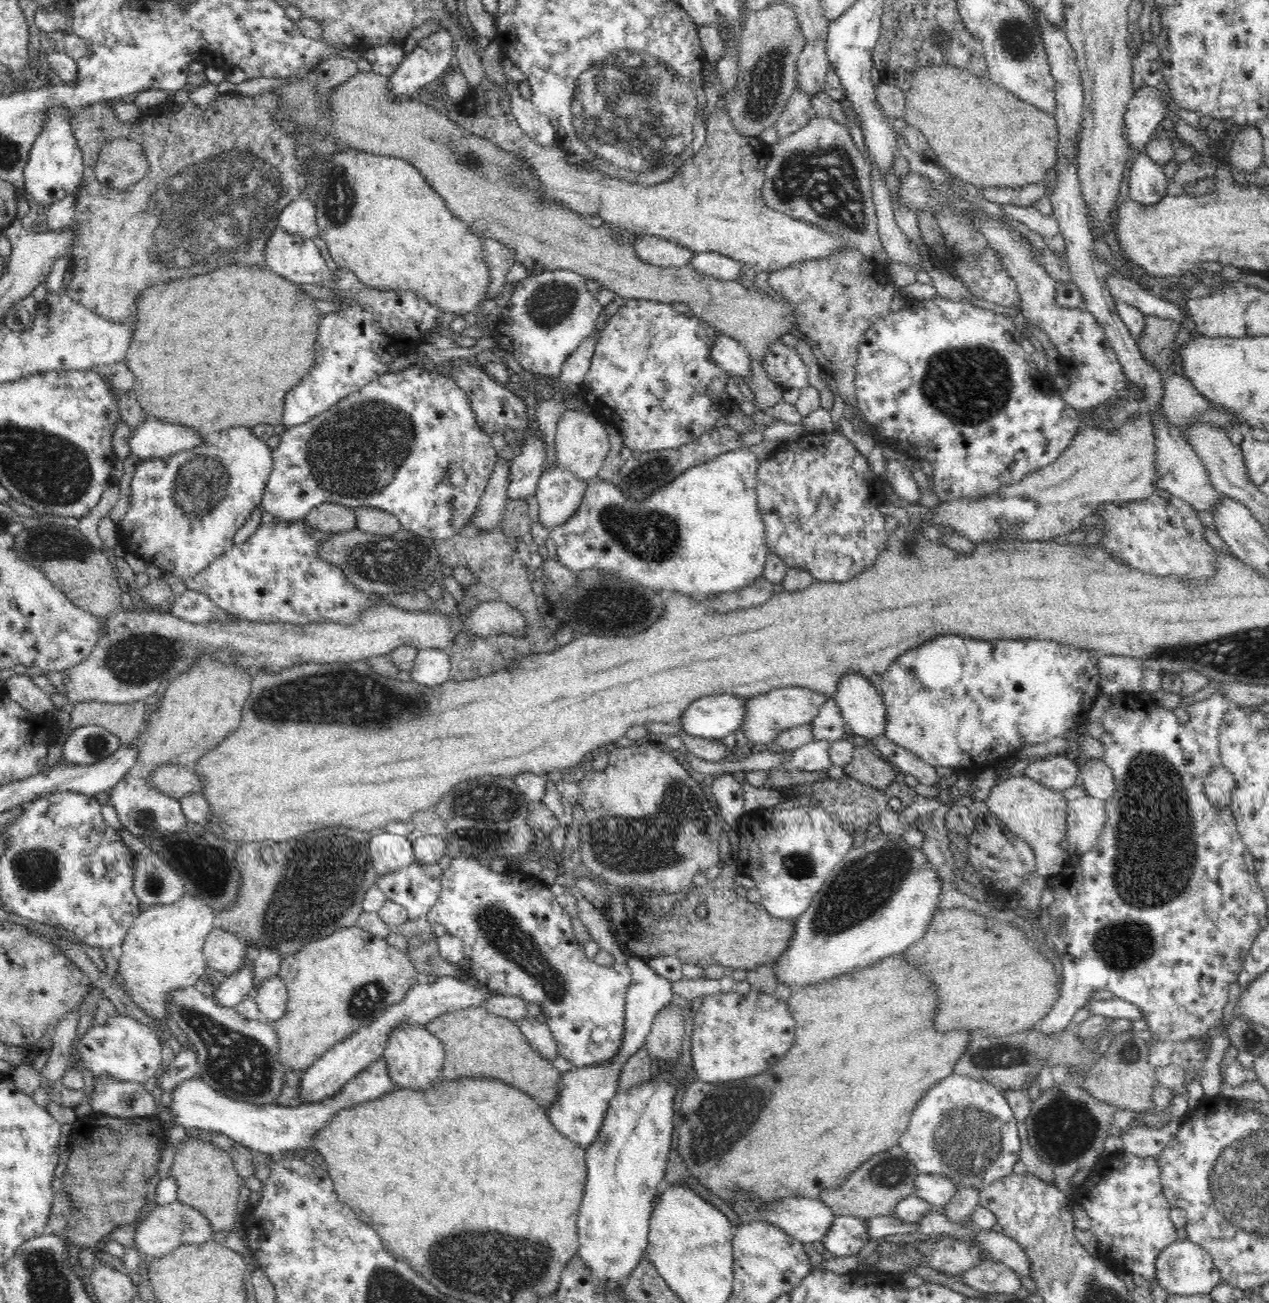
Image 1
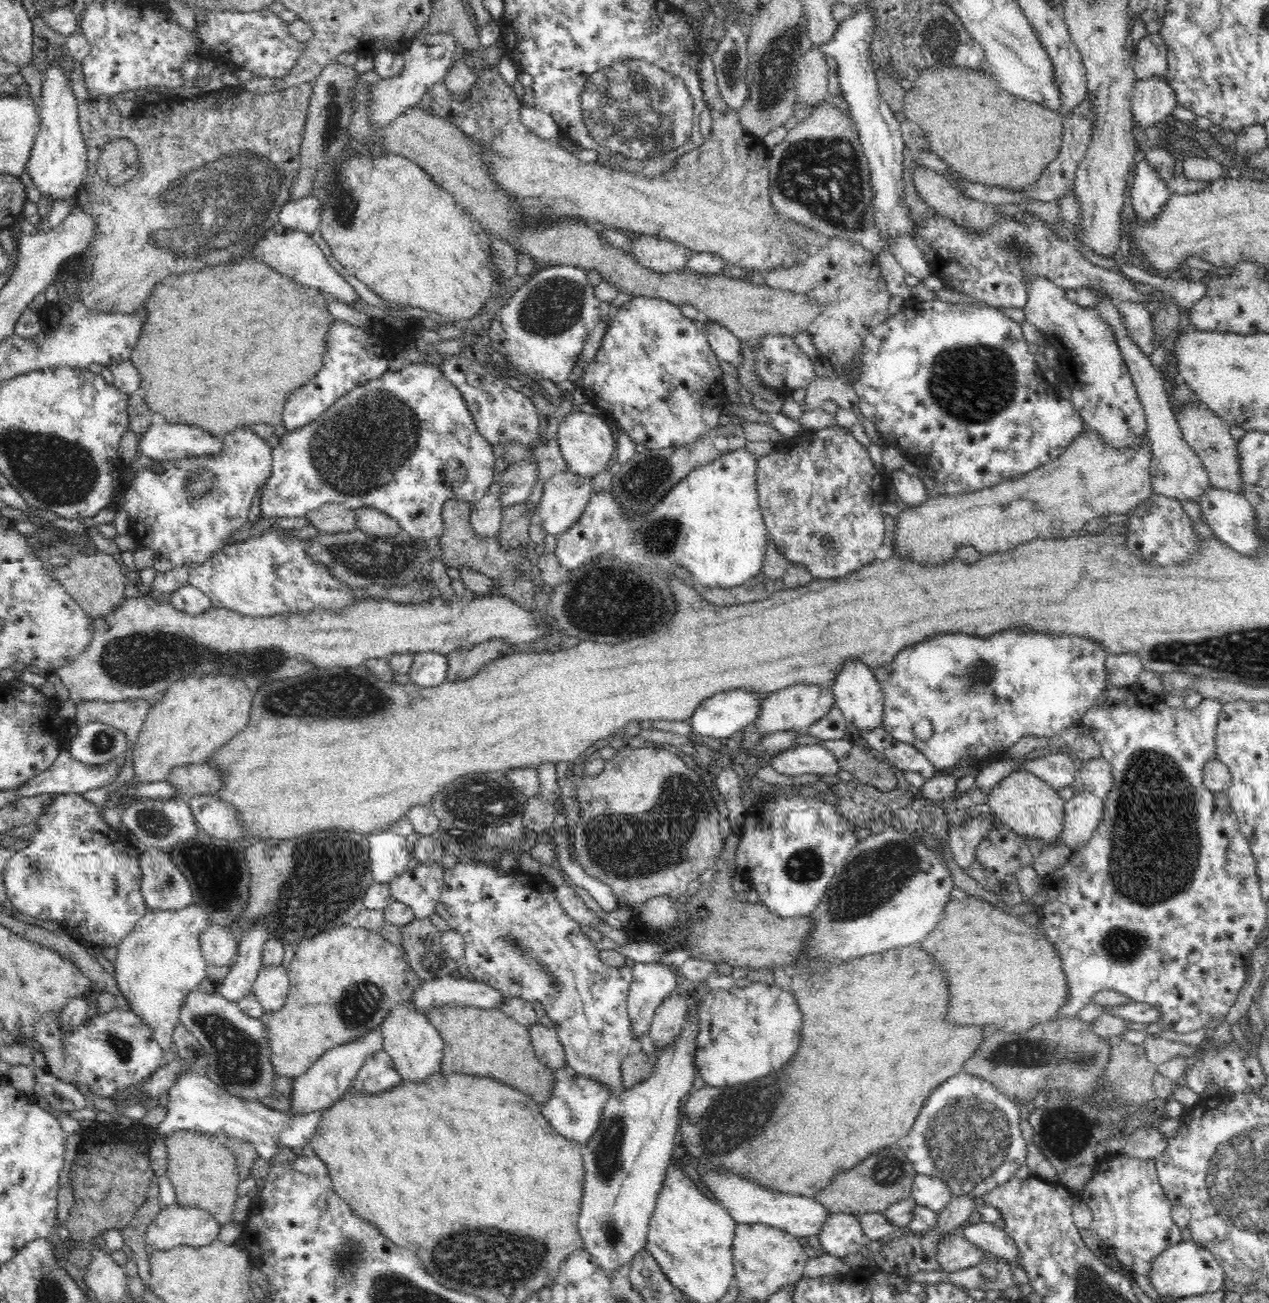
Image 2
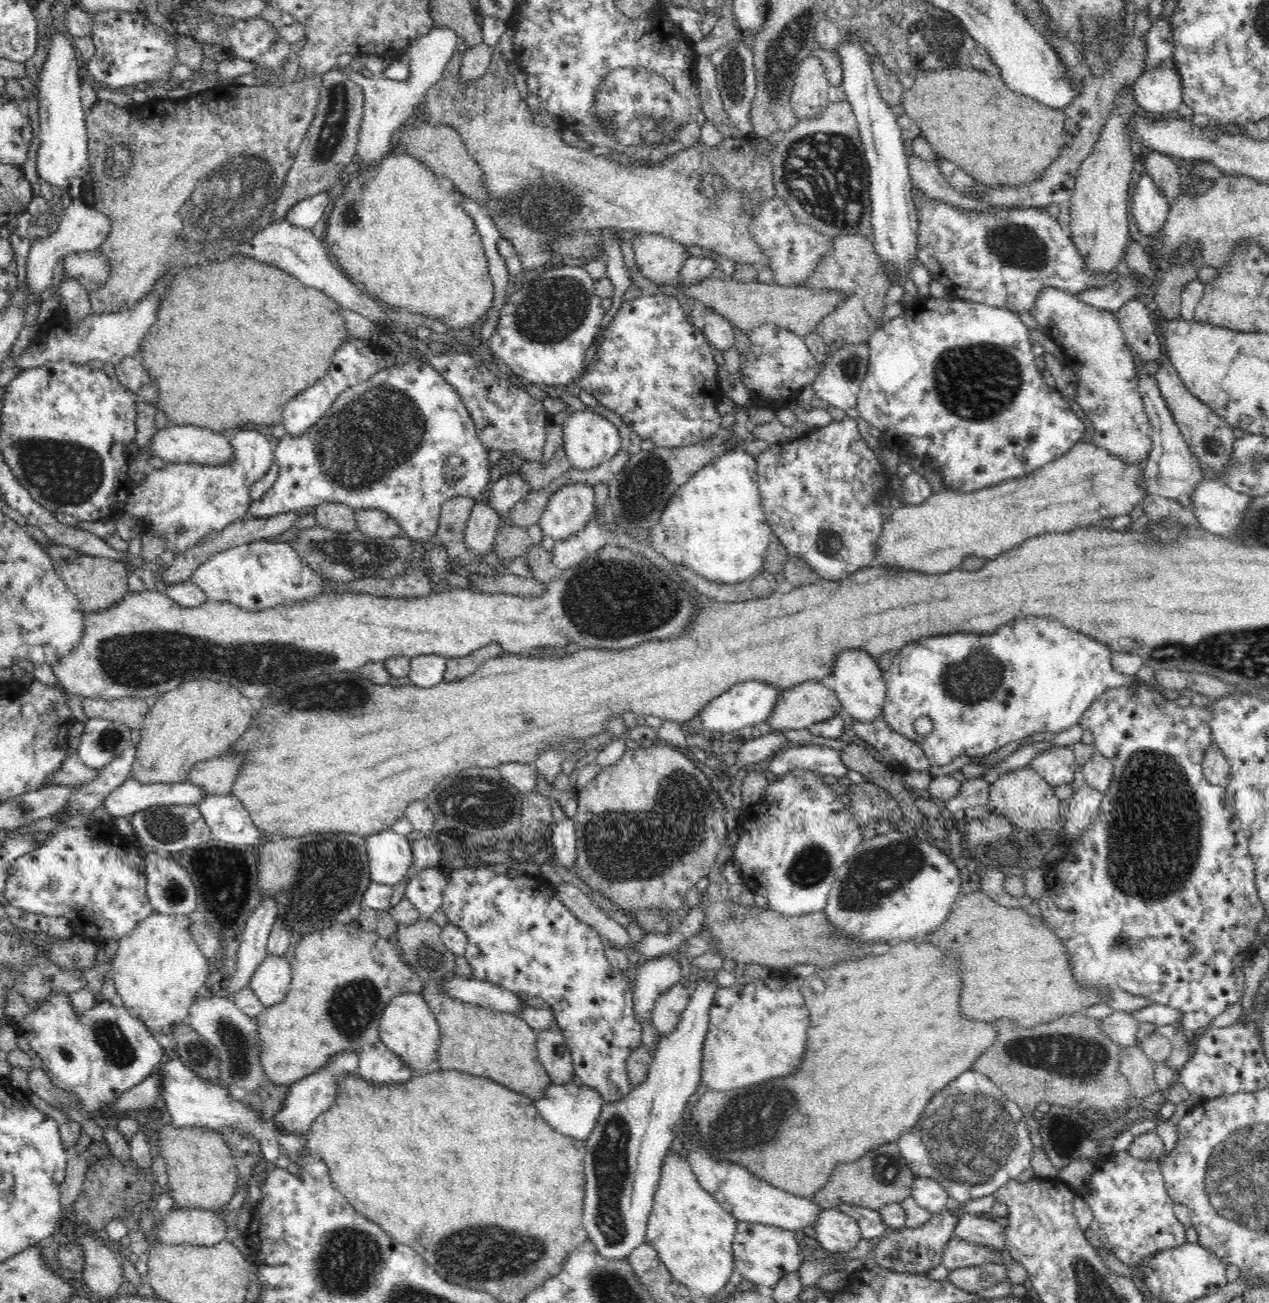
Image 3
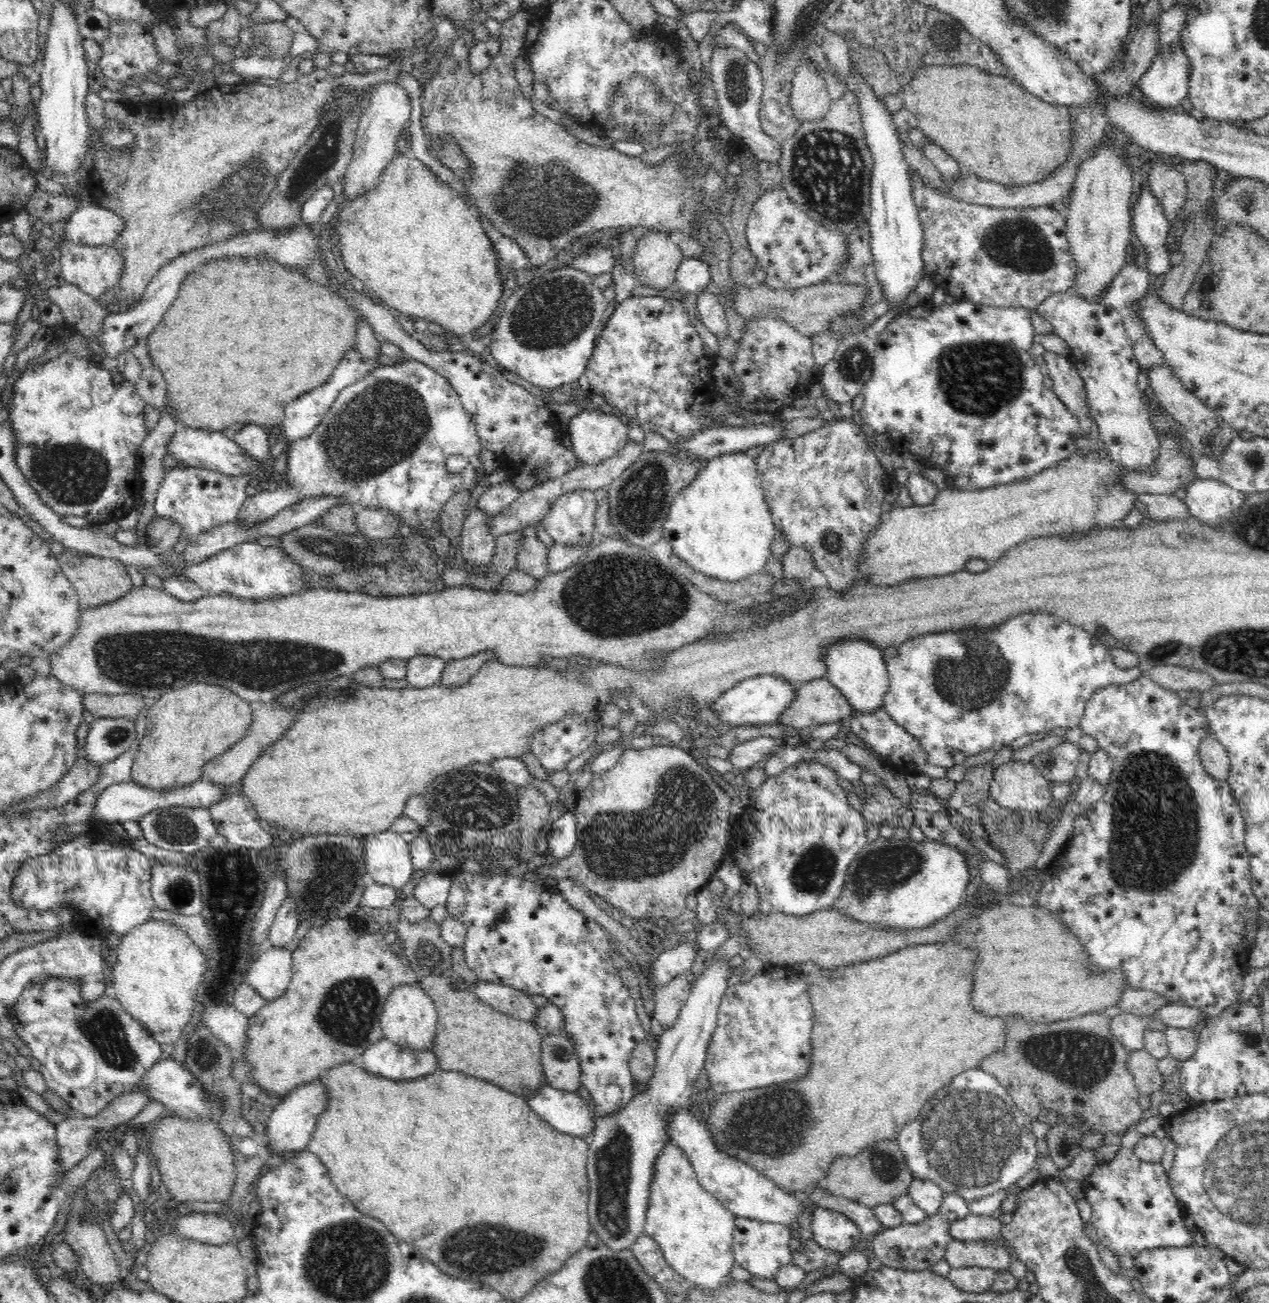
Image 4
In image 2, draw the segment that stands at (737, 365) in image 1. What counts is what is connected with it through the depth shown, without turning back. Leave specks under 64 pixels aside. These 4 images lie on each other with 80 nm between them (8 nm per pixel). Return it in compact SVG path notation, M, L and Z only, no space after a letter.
M706 321L706 336L718 360L736 367L743 360L740 339L725 326Z

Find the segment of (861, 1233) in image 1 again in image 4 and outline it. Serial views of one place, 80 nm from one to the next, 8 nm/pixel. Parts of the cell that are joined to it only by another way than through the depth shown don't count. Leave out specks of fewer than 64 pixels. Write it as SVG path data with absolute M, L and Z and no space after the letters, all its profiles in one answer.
M813 1207L811 1231L819 1246L832 1252L846 1253L862 1238L853 1220L842 1213L820 1207Z

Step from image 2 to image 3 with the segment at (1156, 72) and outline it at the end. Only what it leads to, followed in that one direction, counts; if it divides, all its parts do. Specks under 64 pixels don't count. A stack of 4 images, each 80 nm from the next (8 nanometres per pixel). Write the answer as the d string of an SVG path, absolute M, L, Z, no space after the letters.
M1157 17L1152 21L1152 26L1150 27L1149 31L1143 36L1146 43L1146 56L1143 72L1154 70L1154 68L1158 68L1158 64L1162 64L1164 60L1170 60L1170 58L1173 58L1173 34L1171 31L1170 19L1160 20L1159 17Z

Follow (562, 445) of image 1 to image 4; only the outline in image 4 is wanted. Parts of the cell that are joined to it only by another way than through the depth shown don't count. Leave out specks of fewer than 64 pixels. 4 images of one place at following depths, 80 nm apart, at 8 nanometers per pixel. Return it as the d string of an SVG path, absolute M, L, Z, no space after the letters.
M580 410L566 427L572 443L572 453L579 464L598 464L614 456L626 444L628 423L600 410Z

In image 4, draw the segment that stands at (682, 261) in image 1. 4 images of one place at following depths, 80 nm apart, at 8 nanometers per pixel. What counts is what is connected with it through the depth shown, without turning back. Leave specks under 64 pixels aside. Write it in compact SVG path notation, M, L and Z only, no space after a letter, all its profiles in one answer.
M662 232L648 233L638 238L633 273L642 285L673 289L678 267L685 258L675 237Z

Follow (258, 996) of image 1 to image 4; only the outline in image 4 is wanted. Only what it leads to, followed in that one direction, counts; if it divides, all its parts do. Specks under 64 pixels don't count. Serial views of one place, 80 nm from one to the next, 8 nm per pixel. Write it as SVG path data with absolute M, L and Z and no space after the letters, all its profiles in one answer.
M266 946L248 969L245 982L265 1002L272 1002L288 988L293 976L293 953L285 948Z

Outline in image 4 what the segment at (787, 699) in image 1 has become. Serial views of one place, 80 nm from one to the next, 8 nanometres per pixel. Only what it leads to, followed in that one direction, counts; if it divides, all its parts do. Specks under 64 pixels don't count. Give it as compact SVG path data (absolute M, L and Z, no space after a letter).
M826 678L802 682L796 685L796 694L791 700L790 706L780 714L778 726L803 729L816 727L830 722L841 722L843 718L852 716L854 710L852 704L838 691Z

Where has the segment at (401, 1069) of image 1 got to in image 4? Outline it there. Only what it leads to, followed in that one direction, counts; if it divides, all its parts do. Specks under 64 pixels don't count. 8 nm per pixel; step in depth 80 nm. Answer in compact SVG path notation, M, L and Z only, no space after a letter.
M400 984L392 990L381 1014L383 1036L402 1050L428 1050L433 1048L438 1022L434 1001L418 984Z

